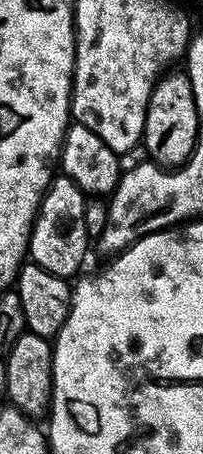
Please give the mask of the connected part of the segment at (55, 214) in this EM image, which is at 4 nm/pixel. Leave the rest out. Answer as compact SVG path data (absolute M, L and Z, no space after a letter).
M61 174L55 175L50 181L50 186L42 199L42 205L38 208L34 229L30 231L28 249L29 259L33 263L44 266L44 270L52 274L67 278L77 277L83 271L81 268L86 260L86 247L89 244L91 247L92 244L92 238L84 222L84 210L88 197L85 192L74 194L75 186L76 182L72 182L72 178Z

